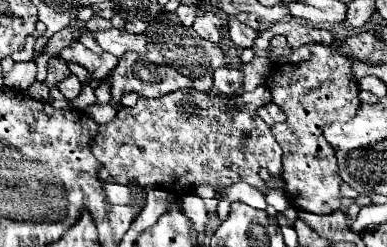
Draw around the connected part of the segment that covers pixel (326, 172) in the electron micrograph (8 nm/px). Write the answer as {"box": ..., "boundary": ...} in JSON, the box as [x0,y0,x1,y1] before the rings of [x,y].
{"box":[265,44,359,214],"boundary":[[[311,44],[311,58],[307,62],[289,64],[275,62],[265,80],[273,102],[285,112],[287,120],[273,126],[273,136],[283,148],[283,172],[287,200],[311,214],[331,214],[341,208],[341,176],[335,150],[323,136],[323,128],[331,122],[351,120],[359,108],[359,86],[351,74],[351,60],[335,46]]]}

